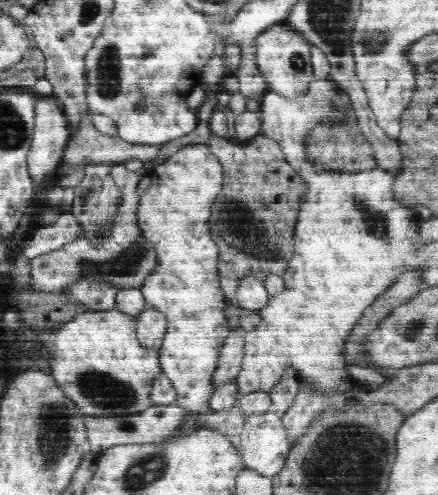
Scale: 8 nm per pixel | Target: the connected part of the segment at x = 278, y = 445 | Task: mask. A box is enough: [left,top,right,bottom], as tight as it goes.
[239,410,291,478]

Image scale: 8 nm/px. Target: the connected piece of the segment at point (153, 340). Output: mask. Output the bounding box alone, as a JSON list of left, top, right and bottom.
[136,309,166,352]

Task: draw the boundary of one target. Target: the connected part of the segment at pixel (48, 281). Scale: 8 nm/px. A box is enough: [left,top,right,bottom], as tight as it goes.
[32,165,160,290]

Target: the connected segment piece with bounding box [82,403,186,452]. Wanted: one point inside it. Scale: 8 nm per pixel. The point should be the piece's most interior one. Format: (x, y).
(154, 423)

